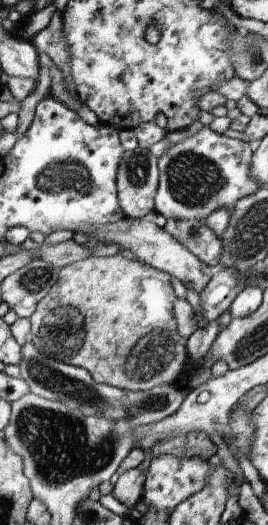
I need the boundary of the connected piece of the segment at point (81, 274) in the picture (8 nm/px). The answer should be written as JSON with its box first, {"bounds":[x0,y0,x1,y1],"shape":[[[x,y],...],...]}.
{"bounds":[29,252,188,391],"shape":[[[121,252],[107,257],[92,256],[69,264],[60,270],[57,282],[55,282],[55,285],[49,290],[45,298],[37,304],[35,312],[30,317],[31,332],[29,333],[29,339],[35,344],[37,352],[41,352],[47,357],[55,358],[61,363],[86,369],[90,376],[100,384],[129,391],[147,391],[163,384],[181,383],[188,361],[188,350],[187,346],[185,346],[185,330],[179,327],[173,315],[173,302],[177,296],[171,286],[170,277],[168,273],[152,268],[151,265],[141,265],[139,260],[133,261],[124,258]]]}

